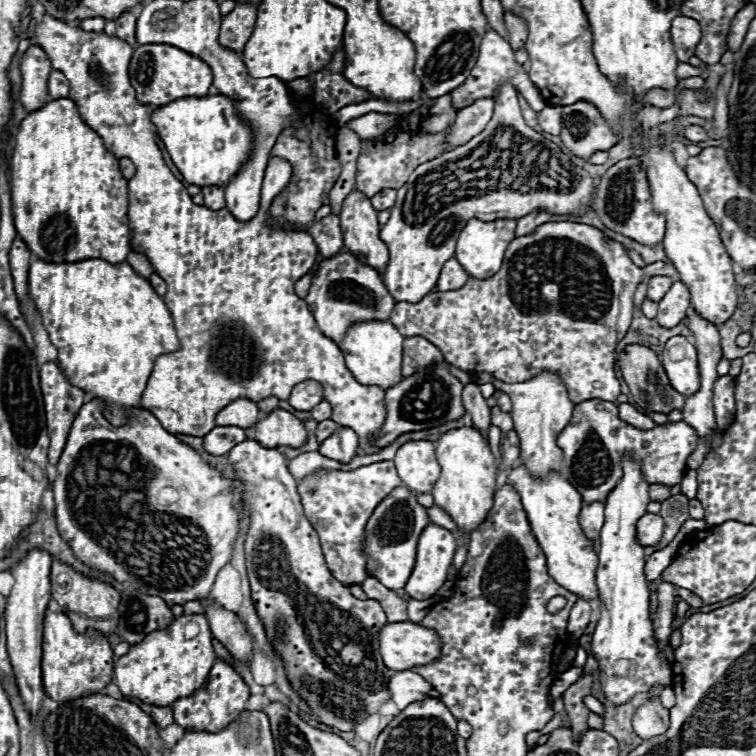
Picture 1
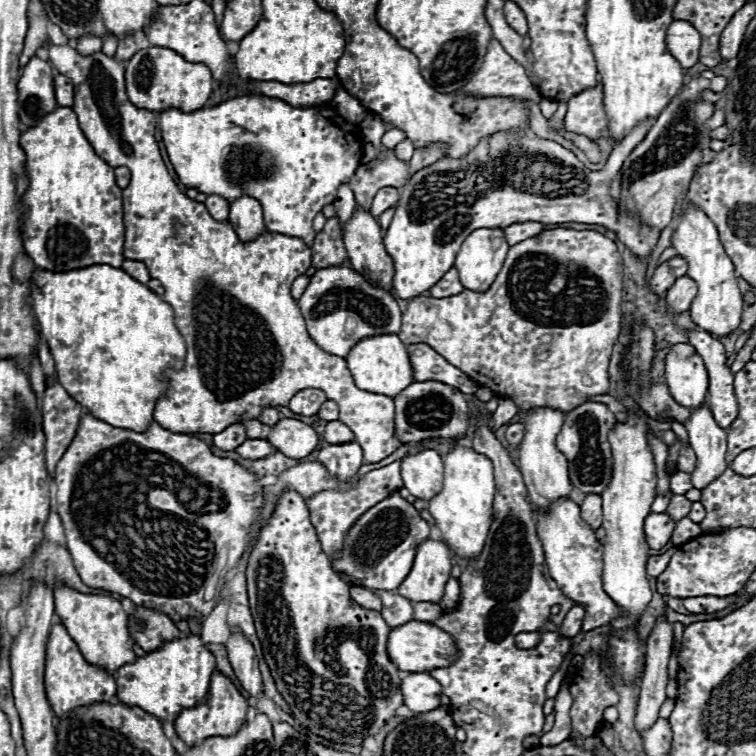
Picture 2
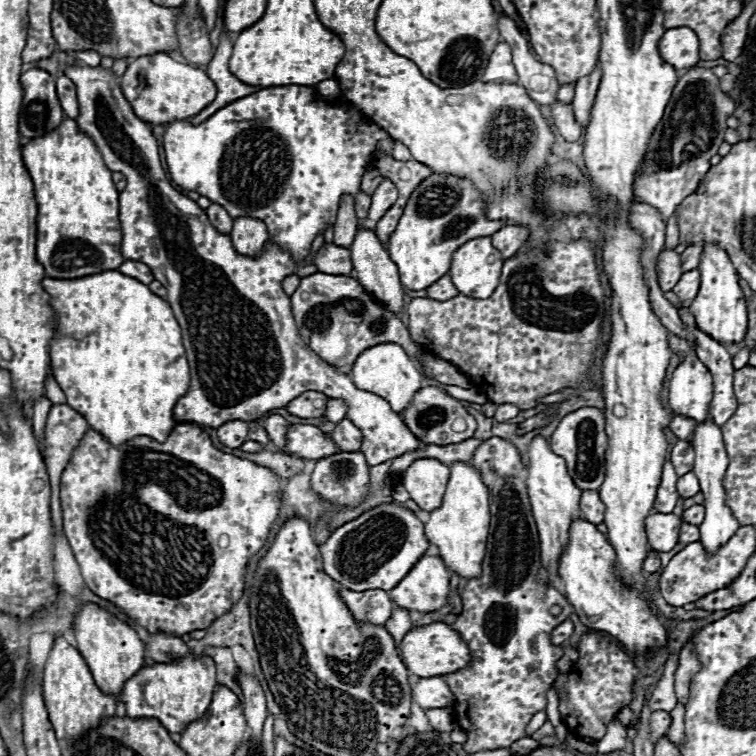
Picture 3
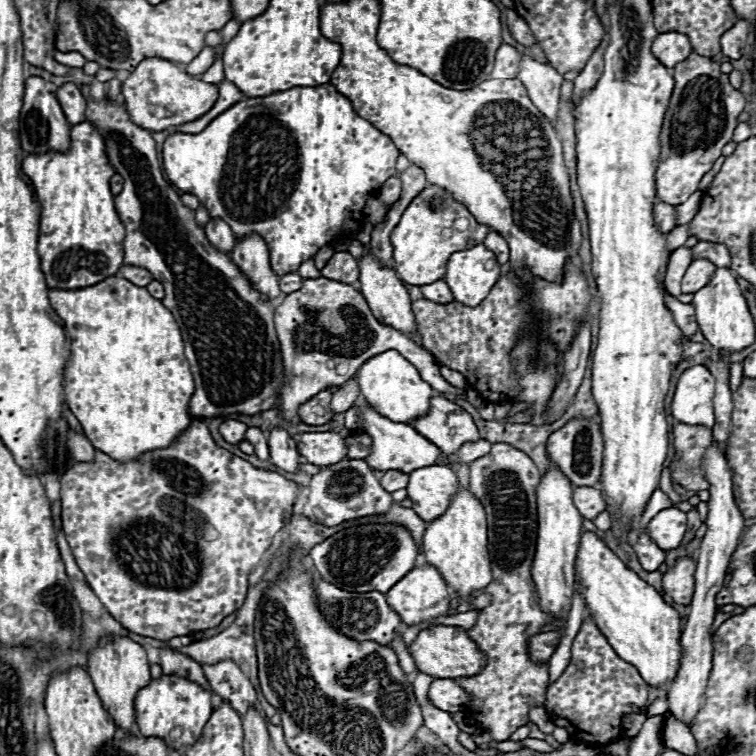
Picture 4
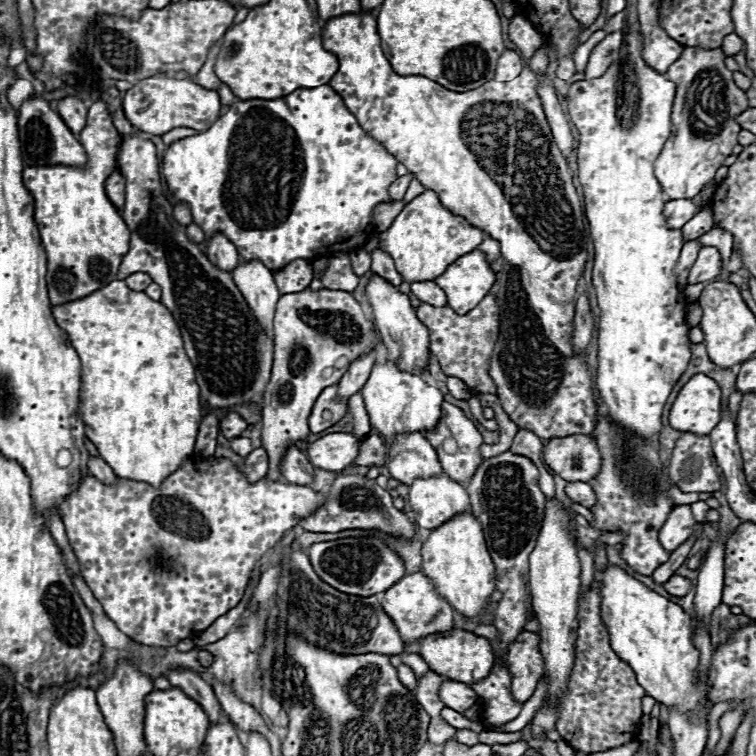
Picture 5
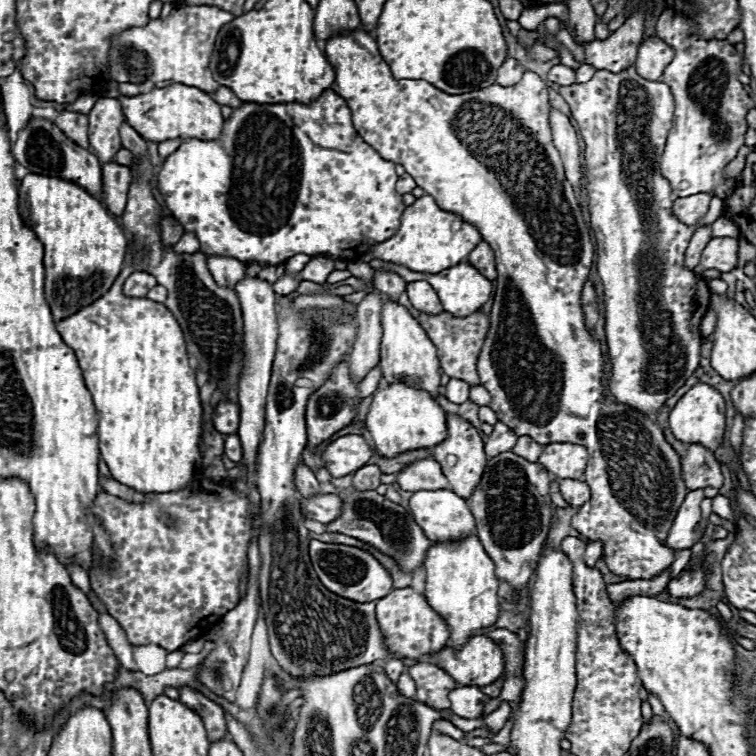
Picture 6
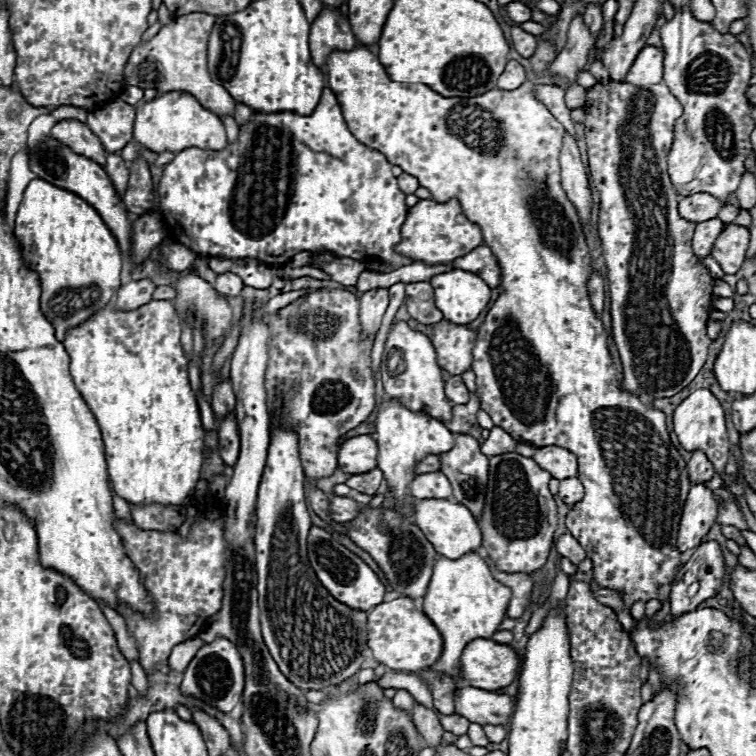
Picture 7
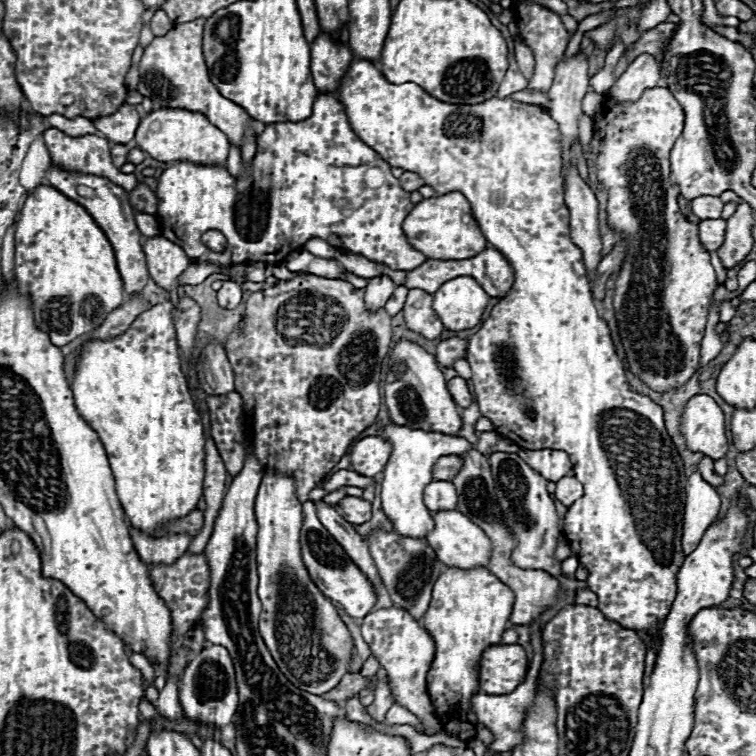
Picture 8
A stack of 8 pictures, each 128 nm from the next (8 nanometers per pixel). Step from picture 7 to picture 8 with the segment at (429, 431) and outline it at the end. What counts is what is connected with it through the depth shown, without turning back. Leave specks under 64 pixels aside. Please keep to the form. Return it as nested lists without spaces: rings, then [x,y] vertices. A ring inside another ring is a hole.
[[[390,422],[384,428],[384,440],[392,444],[392,454],[390,460],[384,468],[384,478],[382,478],[382,508],[386,516],[394,522],[394,530],[402,536],[418,536],[424,538],[430,528],[434,528],[430,520],[430,510],[422,502],[422,492],[424,486],[432,480],[432,466],[438,456],[444,456],[446,452],[462,454],[466,448],[472,444],[464,438],[458,436],[448,436],[442,432],[426,432],[426,430],[412,430],[408,426],[398,426]]]

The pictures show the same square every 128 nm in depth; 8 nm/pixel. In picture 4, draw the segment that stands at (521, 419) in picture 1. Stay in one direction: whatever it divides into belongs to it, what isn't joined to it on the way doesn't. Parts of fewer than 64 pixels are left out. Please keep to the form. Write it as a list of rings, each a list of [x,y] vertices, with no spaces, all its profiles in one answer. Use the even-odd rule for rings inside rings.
[[[558,466],[546,470],[546,474],[536,484],[536,506],[538,506],[538,540],[536,556],[532,564],[532,578],[540,596],[540,604],[546,612],[554,614],[556,620],[564,620],[566,604],[576,590],[574,580],[574,560],[582,534],[582,516],[572,502],[574,488],[570,480],[562,474]]]

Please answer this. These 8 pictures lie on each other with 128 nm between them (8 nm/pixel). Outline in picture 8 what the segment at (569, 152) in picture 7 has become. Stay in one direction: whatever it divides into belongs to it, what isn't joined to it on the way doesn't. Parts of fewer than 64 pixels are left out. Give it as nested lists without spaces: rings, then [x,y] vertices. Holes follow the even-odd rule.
[[[574,164],[566,166],[566,206],[570,210],[570,236],[582,250],[584,264],[590,272],[590,278],[594,280],[602,248],[598,200]]]

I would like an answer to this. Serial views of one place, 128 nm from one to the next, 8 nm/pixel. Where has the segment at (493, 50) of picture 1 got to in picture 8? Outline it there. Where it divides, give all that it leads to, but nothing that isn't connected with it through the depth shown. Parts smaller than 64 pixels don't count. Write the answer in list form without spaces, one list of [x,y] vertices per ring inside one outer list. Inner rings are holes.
[[[510,56],[510,68],[508,68],[508,72],[506,72],[506,76],[504,76],[502,84],[500,84],[498,96],[500,96],[500,98],[506,98],[506,96],[510,96],[510,94],[514,94],[514,92],[524,90],[526,86],[528,86],[528,80],[526,80],[524,74],[520,72],[516,60]]]

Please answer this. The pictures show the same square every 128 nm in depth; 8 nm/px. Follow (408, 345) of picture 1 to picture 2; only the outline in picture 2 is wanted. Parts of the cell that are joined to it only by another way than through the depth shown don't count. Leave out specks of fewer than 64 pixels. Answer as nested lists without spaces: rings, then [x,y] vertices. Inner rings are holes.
[[[410,344],[408,354],[416,380],[438,380],[464,394],[474,394],[478,390],[478,384],[470,380],[470,376],[438,356],[438,352],[434,352],[428,344]]]

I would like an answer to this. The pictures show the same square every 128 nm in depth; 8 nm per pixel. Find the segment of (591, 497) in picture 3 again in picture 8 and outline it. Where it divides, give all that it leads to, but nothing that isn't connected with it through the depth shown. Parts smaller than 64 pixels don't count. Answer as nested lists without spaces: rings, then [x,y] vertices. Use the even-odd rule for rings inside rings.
[[[564,476],[562,480],[558,480],[556,492],[554,492],[554,496],[556,496],[564,506],[570,506],[570,504],[572,504],[574,500],[578,500],[582,494],[584,494],[584,488],[582,488],[582,484],[580,484],[574,476]]]

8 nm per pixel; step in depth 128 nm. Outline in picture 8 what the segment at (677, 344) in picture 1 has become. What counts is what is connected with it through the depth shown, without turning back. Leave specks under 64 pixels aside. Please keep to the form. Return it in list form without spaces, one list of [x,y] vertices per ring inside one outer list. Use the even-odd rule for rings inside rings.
[[[696,394],[688,400],[680,416],[680,432],[692,452],[720,460],[728,452],[724,412],[708,394]]]

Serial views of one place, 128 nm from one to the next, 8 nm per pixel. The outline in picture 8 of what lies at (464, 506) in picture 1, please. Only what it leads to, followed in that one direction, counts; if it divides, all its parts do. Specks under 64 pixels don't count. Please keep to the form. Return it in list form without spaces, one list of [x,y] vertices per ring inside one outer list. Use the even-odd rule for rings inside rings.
[[[482,566],[470,570],[446,568],[434,584],[428,610],[420,618],[436,642],[436,656],[426,678],[428,694],[442,728],[462,740],[470,740],[482,730],[482,724],[470,712],[470,696],[478,692],[478,660],[486,646],[500,644],[502,632],[508,628],[512,604],[514,592],[490,570]]]

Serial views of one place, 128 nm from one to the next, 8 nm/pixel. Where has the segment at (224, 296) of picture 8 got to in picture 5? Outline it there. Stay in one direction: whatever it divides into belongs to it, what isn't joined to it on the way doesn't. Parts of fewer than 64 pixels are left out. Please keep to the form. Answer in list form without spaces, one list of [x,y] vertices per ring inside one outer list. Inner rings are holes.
[[[220,232],[212,234],[208,240],[206,240],[206,254],[210,258],[210,262],[222,270],[234,270],[240,262],[240,256],[238,256],[238,250],[236,246]]]

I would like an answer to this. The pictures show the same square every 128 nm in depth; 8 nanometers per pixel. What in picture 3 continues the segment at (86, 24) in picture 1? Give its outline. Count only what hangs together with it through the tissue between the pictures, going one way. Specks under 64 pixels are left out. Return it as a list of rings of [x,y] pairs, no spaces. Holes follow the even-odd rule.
[[[80,50],[80,52],[76,52],[76,58],[82,60],[86,66],[98,66],[100,64],[100,54],[94,50]]]

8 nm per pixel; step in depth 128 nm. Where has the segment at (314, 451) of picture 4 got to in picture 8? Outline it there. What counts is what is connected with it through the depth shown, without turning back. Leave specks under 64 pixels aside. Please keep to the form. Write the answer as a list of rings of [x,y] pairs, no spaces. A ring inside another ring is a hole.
[[[368,436],[358,440],[350,450],[350,466],[362,476],[376,476],[386,466],[392,446],[380,436]]]

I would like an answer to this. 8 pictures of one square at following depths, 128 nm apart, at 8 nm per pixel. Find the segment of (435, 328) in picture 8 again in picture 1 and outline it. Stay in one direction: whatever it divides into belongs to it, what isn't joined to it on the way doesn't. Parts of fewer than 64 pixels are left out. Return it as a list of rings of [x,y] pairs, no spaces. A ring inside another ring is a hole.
[[[450,258],[442,272],[440,272],[440,278],[438,278],[438,290],[440,292],[448,292],[448,290],[454,290],[454,288],[460,288],[462,284],[466,284],[468,280],[468,272],[462,268],[462,264],[456,260],[456,258]]]

